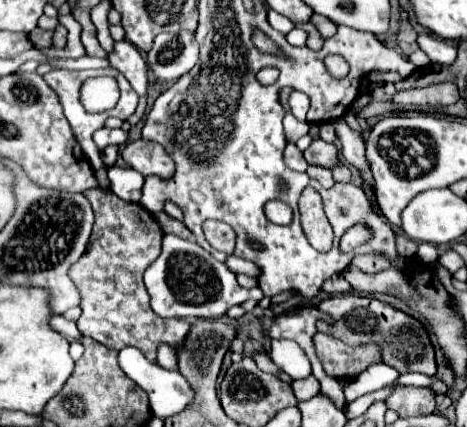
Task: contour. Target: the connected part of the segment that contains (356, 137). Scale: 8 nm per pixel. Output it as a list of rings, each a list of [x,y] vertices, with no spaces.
[[[345,118],[335,120],[333,126],[335,126],[337,138],[339,138],[341,144],[343,144],[343,150],[341,150],[343,158],[345,158],[349,164],[353,164],[355,168],[359,168],[359,170],[363,172],[363,178],[371,184],[369,166],[367,166],[367,160],[365,160],[365,142],[363,142],[361,134],[359,134],[357,130],[353,130],[353,128],[345,122]]]

